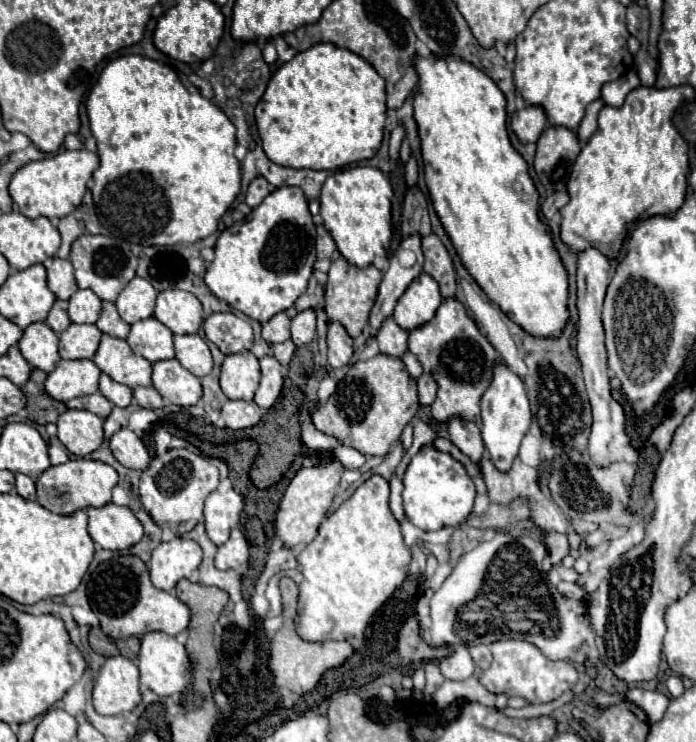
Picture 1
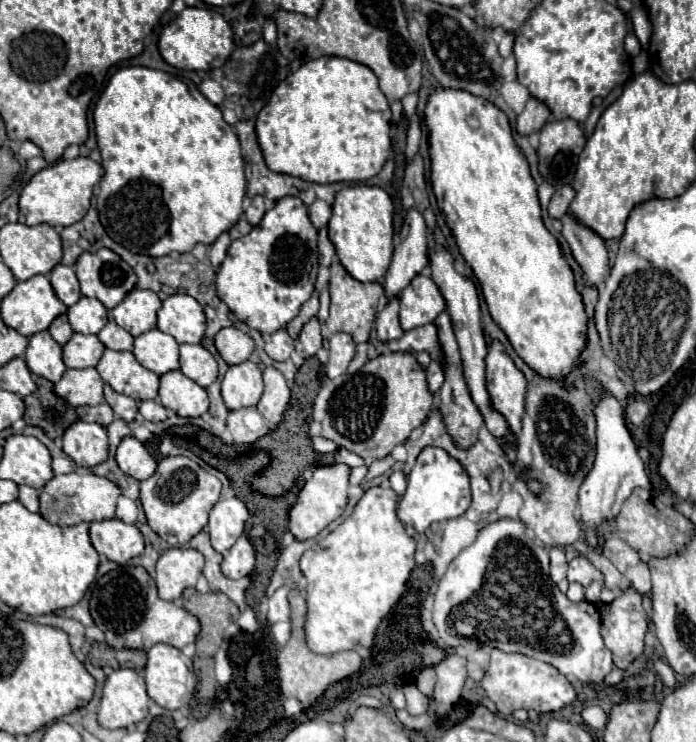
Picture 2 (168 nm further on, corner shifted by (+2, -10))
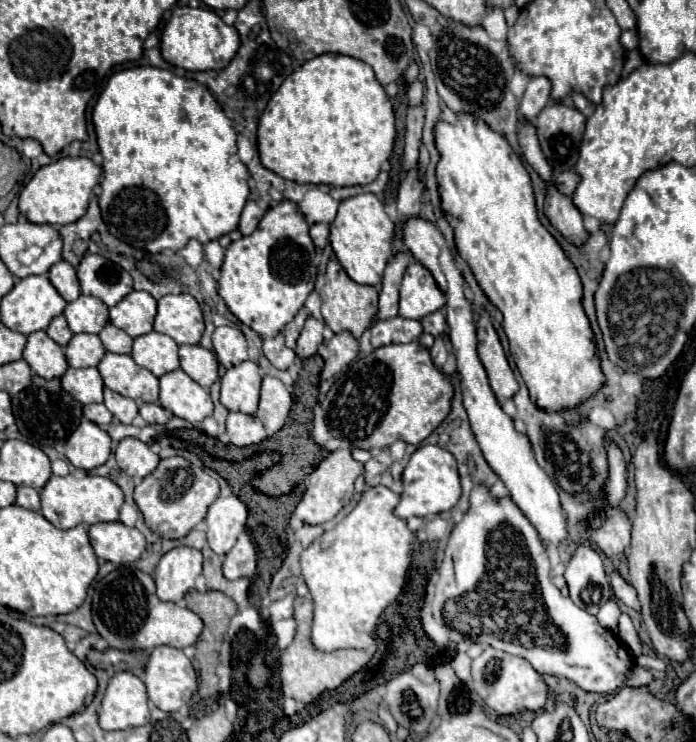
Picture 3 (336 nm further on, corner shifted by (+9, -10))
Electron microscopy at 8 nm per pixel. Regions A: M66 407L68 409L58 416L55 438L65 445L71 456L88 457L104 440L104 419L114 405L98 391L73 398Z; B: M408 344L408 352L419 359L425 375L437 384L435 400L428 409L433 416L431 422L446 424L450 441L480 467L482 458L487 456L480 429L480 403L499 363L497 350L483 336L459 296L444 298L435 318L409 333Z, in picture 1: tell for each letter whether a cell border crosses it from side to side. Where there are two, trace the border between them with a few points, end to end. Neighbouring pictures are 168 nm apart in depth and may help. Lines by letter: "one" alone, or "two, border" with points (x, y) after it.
A: two, border (68, 408), (88, 409), (103, 419)
B: two, border (447, 424), (452, 418), (459, 418), (473, 421), (479, 425)

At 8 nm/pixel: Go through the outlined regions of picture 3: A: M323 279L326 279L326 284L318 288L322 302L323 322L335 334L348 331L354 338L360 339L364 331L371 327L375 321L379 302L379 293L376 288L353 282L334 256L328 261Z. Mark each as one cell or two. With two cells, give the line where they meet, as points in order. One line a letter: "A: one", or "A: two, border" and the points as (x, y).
A: one

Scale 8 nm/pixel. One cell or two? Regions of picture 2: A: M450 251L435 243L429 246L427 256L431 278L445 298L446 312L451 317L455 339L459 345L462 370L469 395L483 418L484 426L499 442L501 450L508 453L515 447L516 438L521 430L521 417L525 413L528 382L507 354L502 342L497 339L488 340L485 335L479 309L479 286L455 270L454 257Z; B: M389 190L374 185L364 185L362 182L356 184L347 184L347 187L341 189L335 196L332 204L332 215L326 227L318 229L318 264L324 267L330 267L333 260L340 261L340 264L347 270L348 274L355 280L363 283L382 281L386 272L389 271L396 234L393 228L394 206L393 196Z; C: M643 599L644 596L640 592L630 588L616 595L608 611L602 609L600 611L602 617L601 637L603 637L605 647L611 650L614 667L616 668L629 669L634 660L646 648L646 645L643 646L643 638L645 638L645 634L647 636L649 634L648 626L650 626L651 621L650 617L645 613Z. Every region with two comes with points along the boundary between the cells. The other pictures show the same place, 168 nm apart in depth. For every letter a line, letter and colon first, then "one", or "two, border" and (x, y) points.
A: two, border (489, 340), (484, 357), (486, 390), (490, 403), (504, 417), (516, 436)
B: two, border (327, 226), (327, 236), (334, 247), (336, 257)
C: one

